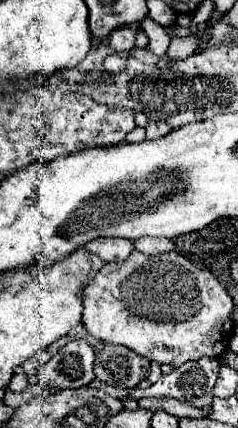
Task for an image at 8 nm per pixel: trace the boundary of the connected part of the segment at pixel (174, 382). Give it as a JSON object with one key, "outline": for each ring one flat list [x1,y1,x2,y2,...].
{"outline":[[200,358,194,362,184,362,170,374,162,374,150,388,134,388,132,398,140,400,144,396,172,396,192,406,204,408,212,404,212,386,218,378,220,362,218,358]]}

